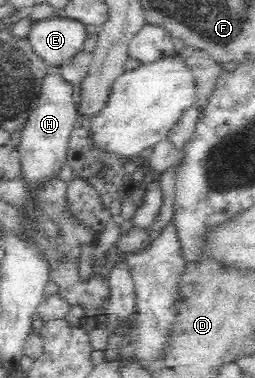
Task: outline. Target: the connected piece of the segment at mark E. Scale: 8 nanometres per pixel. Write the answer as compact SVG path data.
M50 17L33 22L28 41L46 64L58 66L83 51L86 35L83 22L66 17Z

